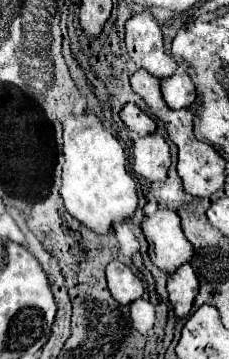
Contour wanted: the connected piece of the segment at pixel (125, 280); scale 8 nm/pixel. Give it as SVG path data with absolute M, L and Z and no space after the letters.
M119 260L109 262L105 268L105 274L107 274L107 288L119 304L127 306L133 300L143 296L141 280L123 262Z

